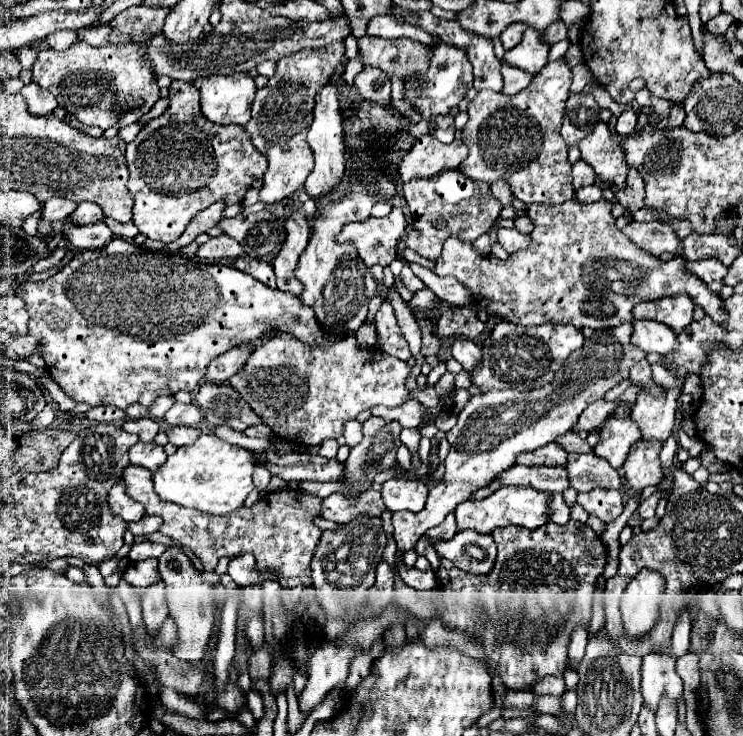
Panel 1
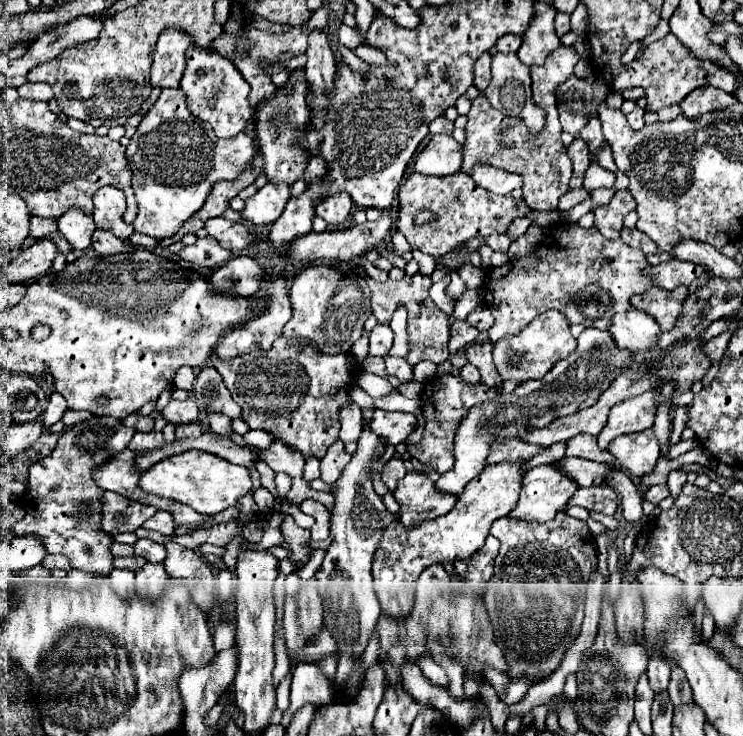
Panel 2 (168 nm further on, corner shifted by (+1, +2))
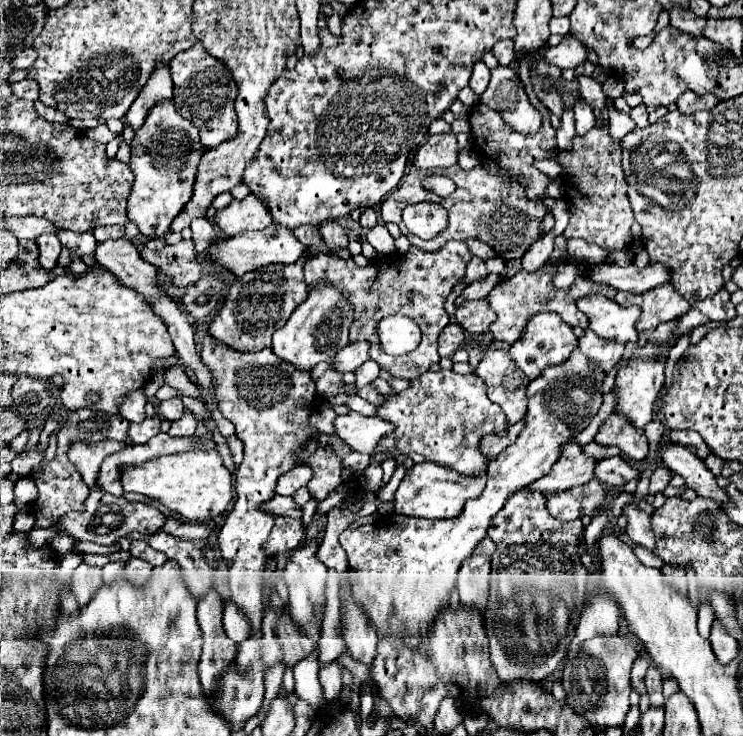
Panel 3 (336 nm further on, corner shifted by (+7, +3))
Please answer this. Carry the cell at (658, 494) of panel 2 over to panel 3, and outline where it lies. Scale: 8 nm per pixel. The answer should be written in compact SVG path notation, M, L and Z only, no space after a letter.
M658 464L656 470L654 470L652 476L650 476L650 494L658 494L658 492L662 492L662 490L668 486L670 478L672 478L670 470L668 470L666 466Z

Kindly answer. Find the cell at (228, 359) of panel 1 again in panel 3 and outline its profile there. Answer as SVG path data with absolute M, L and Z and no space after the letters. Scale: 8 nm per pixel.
M306 248L298 262L270 264L240 276L230 286L222 308L212 318L210 334L238 352L258 352L262 348L270 348L274 330L282 328L292 312L308 298L308 286L304 282L302 266L312 256L314 254L310 252L310 248Z

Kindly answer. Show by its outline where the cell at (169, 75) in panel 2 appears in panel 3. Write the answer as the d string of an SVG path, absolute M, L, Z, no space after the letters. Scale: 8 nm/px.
M158 66L158 70L154 70L154 78L150 78L150 82L142 88L142 94L138 94L134 106L130 106L128 114L126 114L126 124L132 126L132 130L136 132L148 112L162 100L170 100L172 98L172 78L170 78L170 70L168 66Z

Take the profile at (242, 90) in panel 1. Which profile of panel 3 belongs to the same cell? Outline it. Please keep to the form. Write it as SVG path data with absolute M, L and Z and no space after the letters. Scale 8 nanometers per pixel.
M198 42L190 50L176 54L176 58L170 62L170 74L174 82L174 106L182 118L190 120L200 130L200 144L206 150L212 150L222 142L236 138L238 118L234 100L238 94L238 86L226 64L210 56Z

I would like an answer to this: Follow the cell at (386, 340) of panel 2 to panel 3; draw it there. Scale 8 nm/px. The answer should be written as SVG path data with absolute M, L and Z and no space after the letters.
M356 342L356 344L344 346L344 348L338 350L338 354L334 356L332 368L334 368L336 372L348 372L348 370L354 372L362 362L368 360L366 350L368 350L366 342Z

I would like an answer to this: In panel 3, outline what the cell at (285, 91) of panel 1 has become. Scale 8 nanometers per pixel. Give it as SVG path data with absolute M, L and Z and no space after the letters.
M248 194L244 200L232 200L230 206L218 210L214 222L224 232L224 236L234 236L248 230L264 230L272 224L272 218L270 212L262 206L262 202Z

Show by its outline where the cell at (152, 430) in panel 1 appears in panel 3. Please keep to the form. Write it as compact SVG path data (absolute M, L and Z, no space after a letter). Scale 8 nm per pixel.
M134 390L130 392L122 406L120 406L120 414L128 420L128 422L142 422L142 418L146 418L144 414L144 404L146 404L146 396L144 390Z

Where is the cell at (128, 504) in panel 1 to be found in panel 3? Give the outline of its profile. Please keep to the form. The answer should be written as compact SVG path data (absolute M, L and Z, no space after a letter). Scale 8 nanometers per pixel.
M92 490L90 496L84 502L84 512L68 512L66 516L60 518L60 522L52 528L34 528L28 532L28 542L34 546L44 546L46 542L50 542L56 534L64 532L66 536L74 538L74 540L88 540L88 542L96 542L96 544L114 544L118 538L124 538L130 532L140 532L140 534L156 534L166 522L166 516L150 506L150 504L142 504L142 502L128 502L126 498L116 498L110 494L102 494L100 490Z

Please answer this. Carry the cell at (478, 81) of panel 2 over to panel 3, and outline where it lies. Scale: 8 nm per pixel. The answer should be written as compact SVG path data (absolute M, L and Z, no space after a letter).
M476 62L472 78L470 78L470 88L480 96L488 88L488 82L490 82L490 70L488 70L488 66L484 62Z

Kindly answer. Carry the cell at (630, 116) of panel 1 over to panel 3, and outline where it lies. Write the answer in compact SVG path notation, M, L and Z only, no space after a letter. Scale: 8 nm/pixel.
M638 104L636 108L632 108L630 116L634 118L634 122L640 126L640 128L646 128L648 126L648 110L644 104Z

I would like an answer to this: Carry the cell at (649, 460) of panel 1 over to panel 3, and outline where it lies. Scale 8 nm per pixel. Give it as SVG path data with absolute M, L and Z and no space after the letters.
M612 412L600 426L594 436L594 442L604 446L618 446L622 456L634 462L640 462L648 456L648 440L642 428L630 424L626 414Z

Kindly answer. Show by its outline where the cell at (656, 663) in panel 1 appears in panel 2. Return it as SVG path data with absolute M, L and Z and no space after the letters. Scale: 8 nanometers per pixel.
M652 655L646 675L650 679L650 687L654 689L654 693L660 693L668 687L668 681L670 681L670 663L664 657Z

